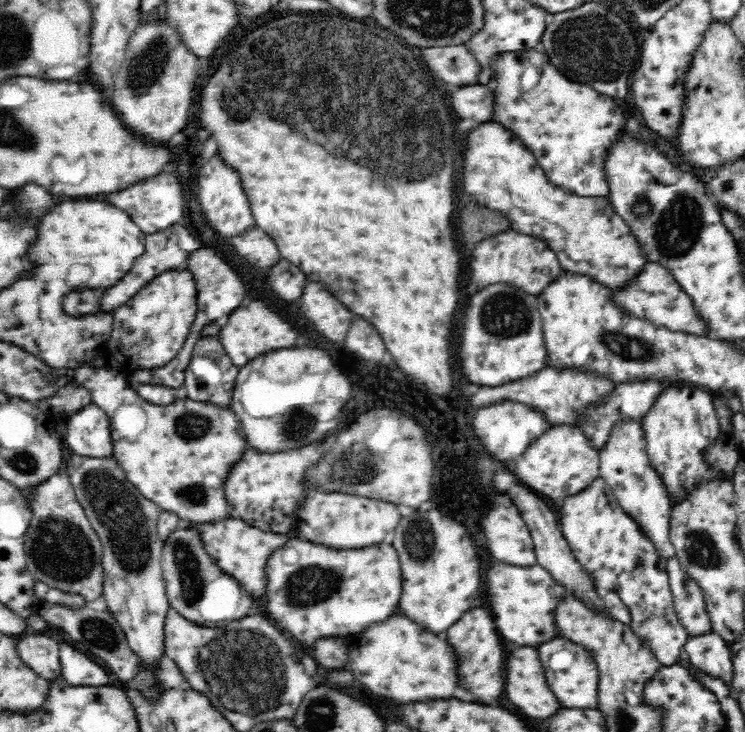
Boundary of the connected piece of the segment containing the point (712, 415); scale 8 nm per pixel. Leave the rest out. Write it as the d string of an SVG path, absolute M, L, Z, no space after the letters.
M691 385L666 386L654 406L643 416L645 450L667 492L670 509L684 502L694 488L710 481L722 481L727 474L712 465L705 456L720 438L714 394Z

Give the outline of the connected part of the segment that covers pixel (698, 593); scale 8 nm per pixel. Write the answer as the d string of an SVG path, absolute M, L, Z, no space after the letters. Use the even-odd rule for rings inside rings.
M674 558L667 561L669 587L680 624L690 638L714 632L702 587Z

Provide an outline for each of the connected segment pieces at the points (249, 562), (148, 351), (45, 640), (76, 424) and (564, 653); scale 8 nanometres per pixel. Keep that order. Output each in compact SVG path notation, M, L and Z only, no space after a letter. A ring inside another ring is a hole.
M242 519L220 520L217 523L198 523L201 529L202 540L205 541L206 551L210 553L214 561L226 574L238 580L244 592L250 595L252 600L264 600L269 598L269 559L279 548L290 542L288 534L264 532L254 525L248 524Z
M170 268L149 280L130 300L117 306L113 313L113 332L107 355L116 359L127 372L151 369L170 362L191 336L198 314L198 287L194 273L186 268Z
M29 631L15 638L14 650L19 660L30 671L49 683L56 683L63 678L58 655L59 637L50 637L36 631Z
M90 406L76 412L66 419L67 432L65 448L70 448L74 455L88 458L110 458L114 452L113 432L108 415L99 406Z
M566 637L552 640L550 644L538 648L542 664L546 666L546 676L558 694L564 708L597 708L600 693L600 672L596 659L588 649Z

